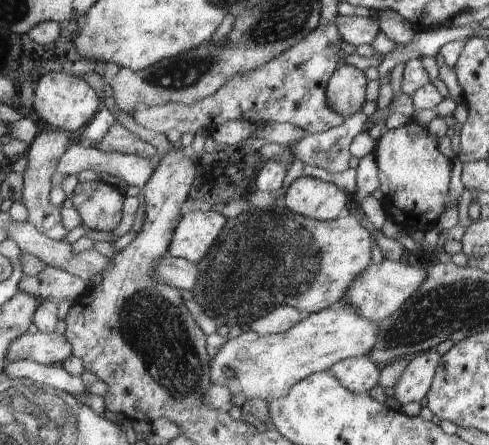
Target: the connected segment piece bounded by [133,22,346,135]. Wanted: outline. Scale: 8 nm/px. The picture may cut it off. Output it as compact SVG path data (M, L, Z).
M321 22L319 28L313 31L308 38L300 41L298 45L291 46L286 53L279 54L278 57L267 62L259 69L230 78L229 82L224 84L222 88L214 94L199 100L194 105L186 106L179 103L169 103L162 107L147 107L140 104L135 107L133 118L144 128L164 134L168 130L178 130L178 132L186 134L186 132L197 132L203 129L209 135L218 126L229 120L250 121L256 125L265 123L293 124L307 133L323 133L332 127L340 126L342 122L346 121L346 117L331 109L326 96L328 82L338 68L339 50L342 49L340 46L343 46L343 41L333 22L325 25Z

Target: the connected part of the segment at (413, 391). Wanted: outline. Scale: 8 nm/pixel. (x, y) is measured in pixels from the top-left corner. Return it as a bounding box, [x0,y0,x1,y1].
[393,348,441,405]

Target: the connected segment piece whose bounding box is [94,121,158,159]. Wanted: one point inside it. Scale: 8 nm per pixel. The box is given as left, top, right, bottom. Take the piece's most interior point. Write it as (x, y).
(119, 139)

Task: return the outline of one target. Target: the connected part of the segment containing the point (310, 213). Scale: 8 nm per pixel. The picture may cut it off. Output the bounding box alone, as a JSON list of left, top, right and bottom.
[282,176,348,222]

